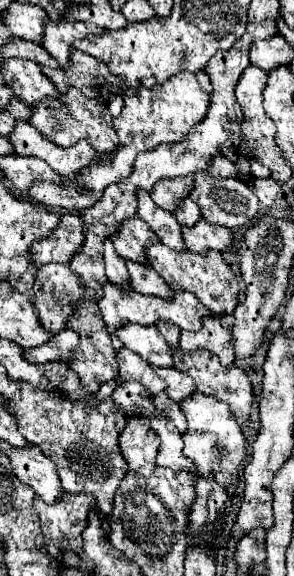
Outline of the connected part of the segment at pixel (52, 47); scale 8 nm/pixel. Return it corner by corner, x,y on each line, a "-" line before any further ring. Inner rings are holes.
47,19
43,25
43,39
41,39
41,47
53,57
57,59
57,63
63,67
65,63
69,63
69,51
73,47
73,41
83,39
85,35
97,33
103,29
95,29
93,23
81,23
81,21
53,21

